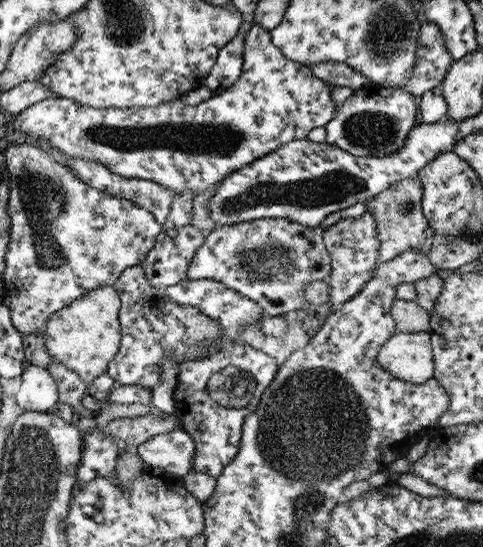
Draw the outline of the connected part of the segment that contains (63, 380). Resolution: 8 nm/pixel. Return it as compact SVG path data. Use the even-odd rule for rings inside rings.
M57 358L51 360L48 370L55 378L59 395L58 401L68 403L75 413L80 413L84 417L88 415L81 400L87 394L86 383L79 377L79 374L68 367L65 367Z

